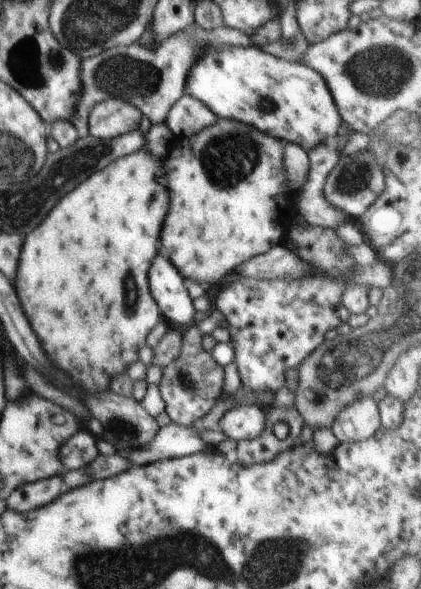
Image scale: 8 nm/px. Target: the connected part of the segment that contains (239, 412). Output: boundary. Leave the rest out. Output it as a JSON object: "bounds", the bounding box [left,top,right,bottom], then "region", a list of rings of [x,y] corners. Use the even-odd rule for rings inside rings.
{"bounds":[219,406,266,440],"region":[[[258,406],[233,407],[220,418],[219,426],[221,431],[232,440],[250,440],[262,434],[266,426],[266,413]]]}

